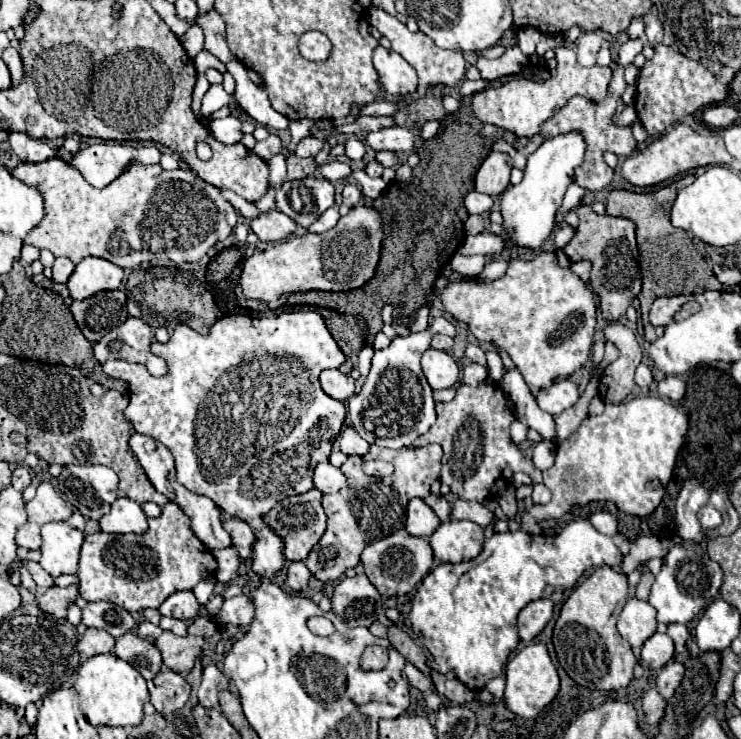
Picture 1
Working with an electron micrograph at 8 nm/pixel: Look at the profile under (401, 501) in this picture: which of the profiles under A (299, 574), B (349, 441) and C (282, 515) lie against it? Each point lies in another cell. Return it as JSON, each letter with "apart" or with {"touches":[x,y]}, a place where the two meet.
{"A":{"touches":[307,568]},"B":{"touches":[358,455]},"C":{"touches":[319,538]}}

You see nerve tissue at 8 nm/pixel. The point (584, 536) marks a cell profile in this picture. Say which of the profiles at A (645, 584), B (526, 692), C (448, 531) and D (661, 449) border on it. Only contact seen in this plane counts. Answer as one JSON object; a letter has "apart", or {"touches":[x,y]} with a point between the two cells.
{"A":"apart","B":{"touches":[511,656]},"C":{"touches":[464,561]},"D":{"touches":[530,533]}}

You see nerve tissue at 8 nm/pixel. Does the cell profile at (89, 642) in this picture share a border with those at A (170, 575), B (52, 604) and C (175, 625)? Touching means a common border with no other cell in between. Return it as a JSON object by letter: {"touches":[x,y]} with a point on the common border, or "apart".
{"A":"apart","B":"apart","C":"apart"}

